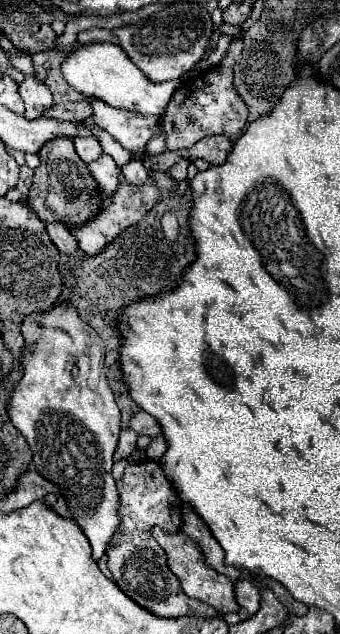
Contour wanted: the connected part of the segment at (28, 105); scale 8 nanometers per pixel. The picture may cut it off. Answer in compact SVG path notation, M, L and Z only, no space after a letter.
M25 77L25 81L19 85L19 95L25 103L25 119L37 119L43 115L43 111L53 107L51 91L35 77Z

